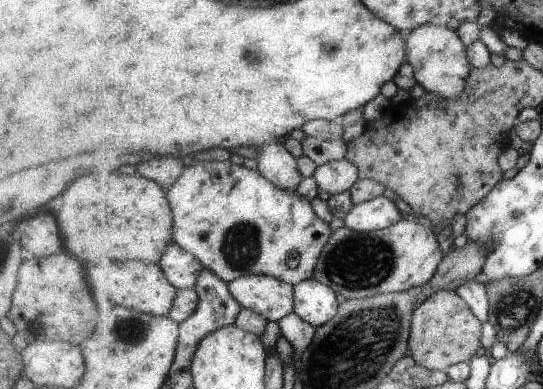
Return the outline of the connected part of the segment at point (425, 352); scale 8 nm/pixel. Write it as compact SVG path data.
M438 291L415 310L412 318L409 353L424 368L446 371L459 362L469 362L481 349L482 321L457 291Z

